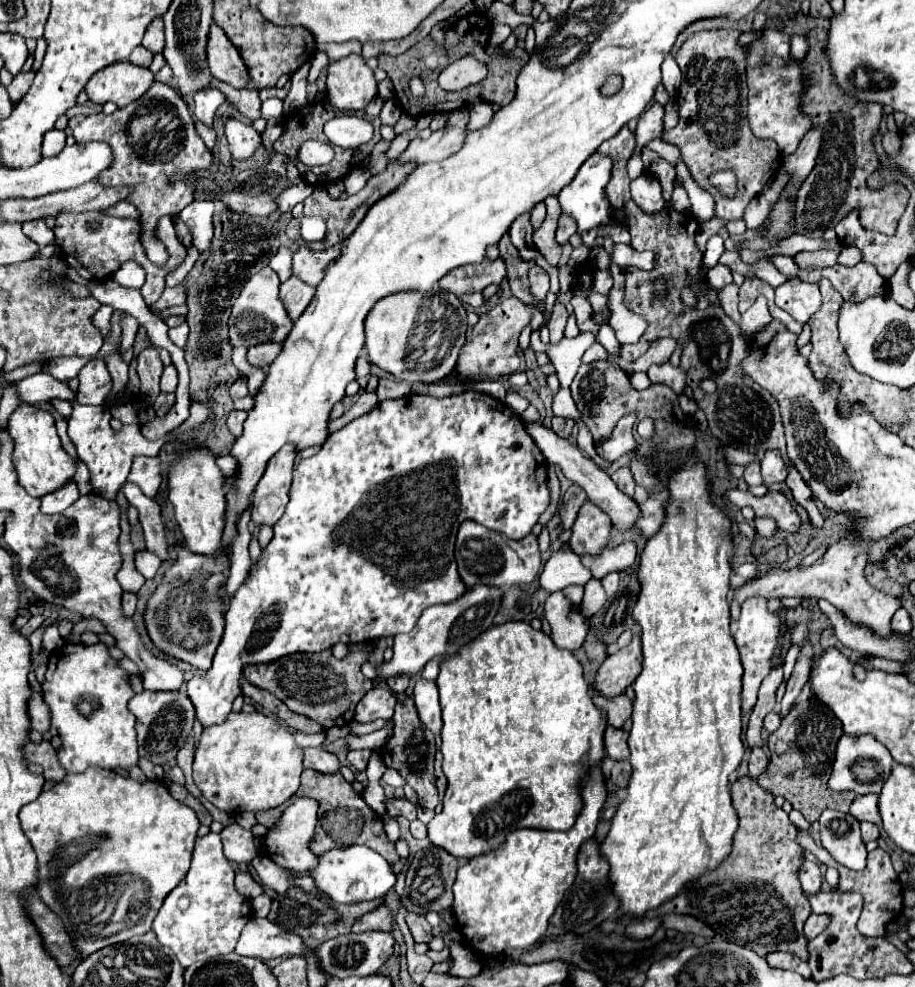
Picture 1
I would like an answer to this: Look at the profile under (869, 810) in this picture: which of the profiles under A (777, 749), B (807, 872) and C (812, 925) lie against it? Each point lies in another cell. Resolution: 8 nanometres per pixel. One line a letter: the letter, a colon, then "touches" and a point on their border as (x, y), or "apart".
A: touches (851, 803)
B: apart
C: apart

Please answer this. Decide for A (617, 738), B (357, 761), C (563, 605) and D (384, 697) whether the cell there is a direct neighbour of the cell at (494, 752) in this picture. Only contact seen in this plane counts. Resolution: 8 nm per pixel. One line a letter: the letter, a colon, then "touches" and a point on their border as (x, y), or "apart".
A: touches (603, 740)
B: apart
C: touches (560, 648)
D: apart

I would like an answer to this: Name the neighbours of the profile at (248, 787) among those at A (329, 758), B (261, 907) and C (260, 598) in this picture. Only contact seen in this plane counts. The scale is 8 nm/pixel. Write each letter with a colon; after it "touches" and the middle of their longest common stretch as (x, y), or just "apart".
A: touches (302, 758)
B: apart
C: touches (221, 723)

